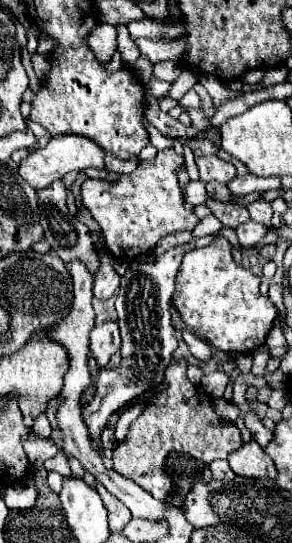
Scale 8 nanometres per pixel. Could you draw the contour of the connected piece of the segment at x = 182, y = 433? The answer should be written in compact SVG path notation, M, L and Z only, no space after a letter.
M171 361L167 367L167 389L155 397L155 403L143 411L143 415L131 425L125 441L113 451L113 469L123 477L133 479L159 501L165 501L173 489L172 479L165 471L165 461L171 451L189 453L210 464L217 459L227 459L231 451L241 445L239 429L213 411L209 395L201 385L193 385L185 371L185 361Z

